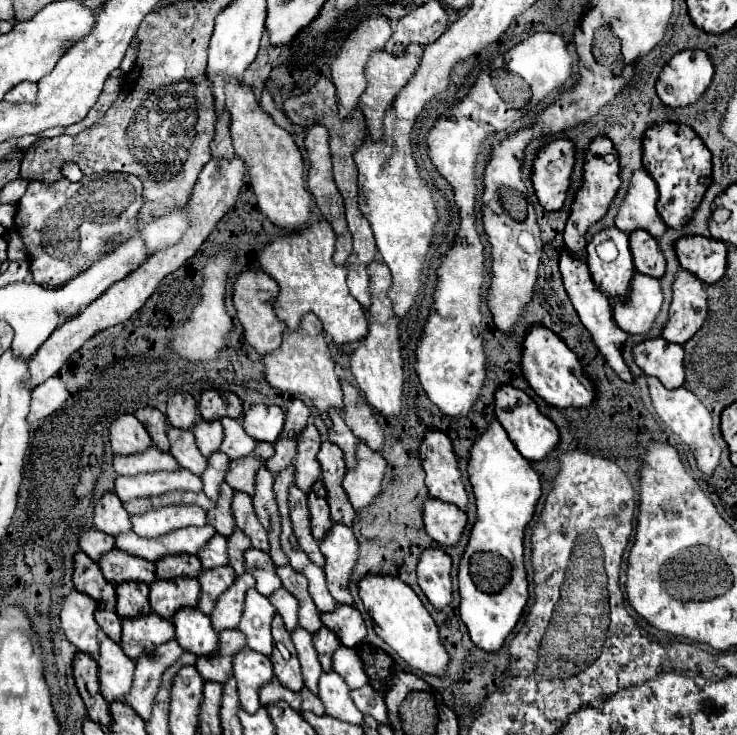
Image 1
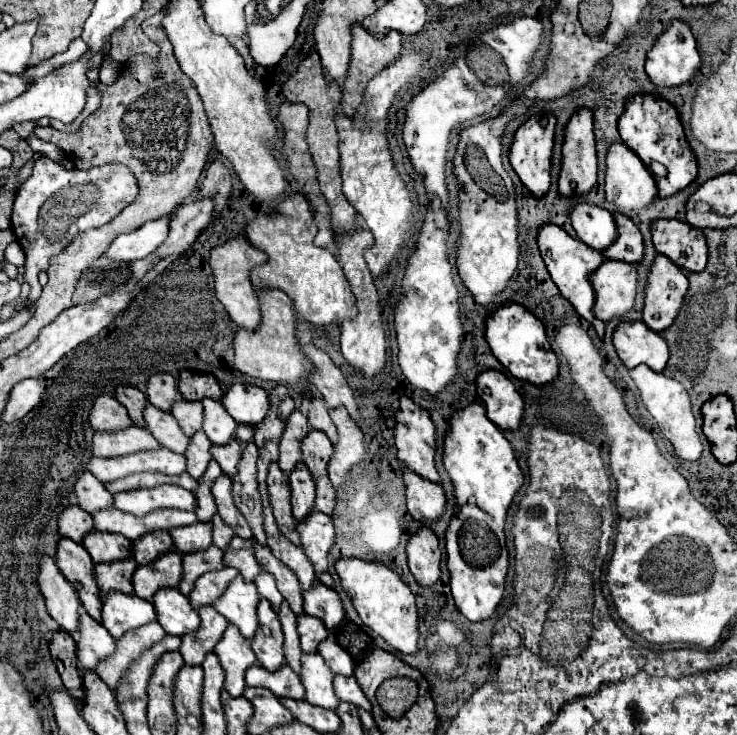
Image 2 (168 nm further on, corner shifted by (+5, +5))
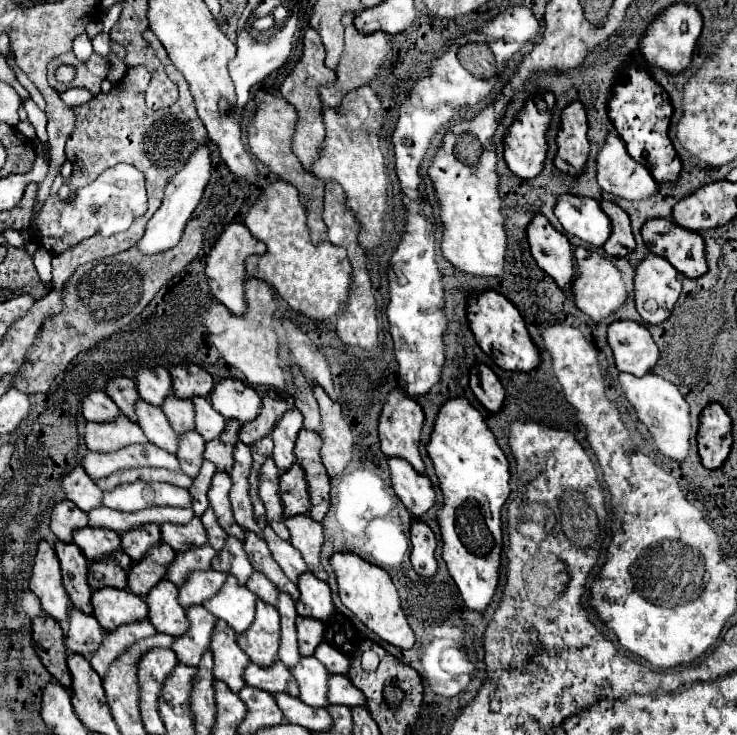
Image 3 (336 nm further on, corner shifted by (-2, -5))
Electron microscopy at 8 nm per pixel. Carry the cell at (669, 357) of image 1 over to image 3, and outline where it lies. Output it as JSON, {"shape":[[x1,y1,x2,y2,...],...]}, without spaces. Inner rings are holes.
{"shape":[[614,321,608,327,608,343,620,371,642,377,658,363,658,345,654,343,650,331,640,323]]}

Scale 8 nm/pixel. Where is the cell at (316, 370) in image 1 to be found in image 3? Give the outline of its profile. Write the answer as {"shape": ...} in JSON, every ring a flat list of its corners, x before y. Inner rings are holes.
{"shape":[[248,279,246,299,248,299,248,311,242,317,234,317,220,303,214,303,204,315,206,335,216,345,216,349,220,351,224,361,228,365,236,367,238,371,242,371,246,381,252,387,262,385,262,387,284,391,286,379,282,373,282,365,278,363,280,343,278,343,276,321,274,321,274,311,278,309,278,297,268,283,262,283,258,279]]}

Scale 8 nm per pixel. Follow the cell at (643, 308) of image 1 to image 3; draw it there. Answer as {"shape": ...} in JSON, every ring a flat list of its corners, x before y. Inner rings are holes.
{"shape":[[578,247,574,251,574,257,576,257,576,267,578,267,578,279,572,283,576,305,580,311,590,315,594,323,600,323,602,319,610,317,612,313,616,313,620,307,626,305,628,289,624,285,622,273,606,255,600,255,598,251,588,251,584,247]]}

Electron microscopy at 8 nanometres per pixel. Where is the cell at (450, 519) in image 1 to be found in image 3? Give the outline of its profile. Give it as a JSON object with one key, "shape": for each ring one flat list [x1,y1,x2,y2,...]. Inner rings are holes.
{"shape":[[388,459,388,465,394,493,406,505,410,515,420,519,436,503,436,493,432,489,430,479,418,475,414,467,410,467,410,463,406,463,404,459]]}

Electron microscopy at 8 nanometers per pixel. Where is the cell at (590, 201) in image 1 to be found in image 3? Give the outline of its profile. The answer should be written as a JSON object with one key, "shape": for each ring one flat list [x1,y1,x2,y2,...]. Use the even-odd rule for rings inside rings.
{"shape":[[574,101,562,111,562,125,556,137,558,155,554,159,554,165,560,171,568,173,570,177,578,177,586,169,586,159,590,153,586,131,588,131,586,109,580,101]]}

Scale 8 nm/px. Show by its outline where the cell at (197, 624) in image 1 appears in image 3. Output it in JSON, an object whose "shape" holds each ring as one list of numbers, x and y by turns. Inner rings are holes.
{"shape":[[164,579,144,597,146,605,150,607,150,623,154,623,156,631,178,637,188,631,188,617,182,605,178,603,178,589,174,583]]}

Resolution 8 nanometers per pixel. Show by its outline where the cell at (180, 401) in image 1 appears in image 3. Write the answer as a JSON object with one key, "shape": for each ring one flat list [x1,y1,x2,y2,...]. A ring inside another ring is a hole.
{"shape":[[164,367,138,369,136,381,140,397,154,407,162,407,164,399,172,393,172,377]]}

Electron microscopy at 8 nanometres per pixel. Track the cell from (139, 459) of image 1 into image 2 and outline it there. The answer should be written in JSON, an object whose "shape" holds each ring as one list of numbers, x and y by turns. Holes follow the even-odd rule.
{"shape":[[129,425,119,433,93,433,93,455,95,457,121,457,135,451,159,449,159,441,137,425]]}

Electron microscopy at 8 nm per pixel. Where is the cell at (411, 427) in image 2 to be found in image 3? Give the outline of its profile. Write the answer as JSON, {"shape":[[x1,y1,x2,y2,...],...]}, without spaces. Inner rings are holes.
{"shape":[[394,389,384,407,382,407,382,415,380,415,380,423,378,423,378,435,380,435,380,443,382,443,382,451,388,457,400,457,406,459,418,473,426,473,426,465,422,461,422,453,418,449,420,437,422,437,422,427,424,427,424,411,422,407,410,399,402,389]]}

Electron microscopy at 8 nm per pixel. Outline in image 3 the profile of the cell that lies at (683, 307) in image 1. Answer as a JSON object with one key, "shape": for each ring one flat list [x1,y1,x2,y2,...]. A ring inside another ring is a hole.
{"shape":[[646,255,638,265,634,279,636,309,644,323,658,325,664,323,682,295,682,283,678,271,658,255]]}

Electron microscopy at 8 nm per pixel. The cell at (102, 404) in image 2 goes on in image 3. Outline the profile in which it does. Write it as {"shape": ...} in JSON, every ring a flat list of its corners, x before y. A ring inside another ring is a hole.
{"shape":[[92,391,84,397,82,415,86,421,92,421,92,423,110,423,118,419,120,411,104,391]]}

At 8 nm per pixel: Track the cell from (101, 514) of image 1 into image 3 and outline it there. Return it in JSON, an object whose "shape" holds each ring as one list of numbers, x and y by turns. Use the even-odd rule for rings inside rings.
{"shape":[[76,467,74,471,70,471,64,481,62,481,62,489,66,493,66,497,76,503,76,507,80,507,82,511,92,511,96,507,102,505,102,491,100,487,86,475,86,471,82,467]]}

